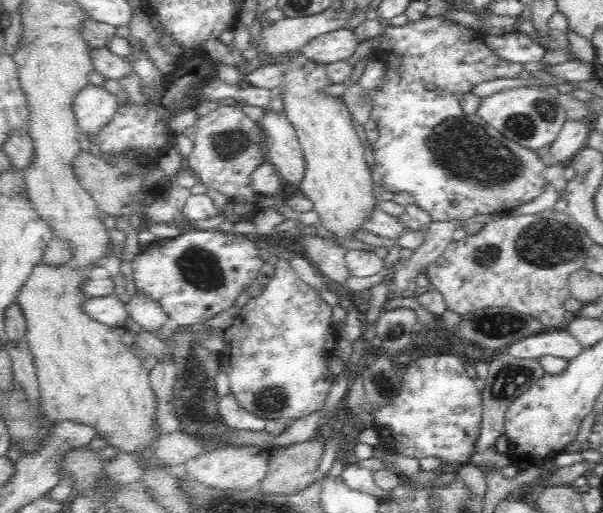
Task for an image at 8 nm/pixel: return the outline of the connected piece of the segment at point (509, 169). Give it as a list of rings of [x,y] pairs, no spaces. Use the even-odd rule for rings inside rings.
[[[446,16],[428,17],[403,26],[389,25],[380,34],[377,49],[385,65],[385,78],[365,103],[372,106],[370,119],[378,127],[378,138],[371,144],[375,159],[372,167],[382,175],[383,189],[410,193],[415,204],[429,213],[434,222],[502,213],[538,197],[550,182],[545,178],[546,158],[541,159],[536,151],[507,139],[477,115],[467,115],[458,98],[470,93],[472,87],[482,81],[517,78],[524,71],[524,64],[498,57],[486,43],[485,35]],[[428,83],[436,89],[426,89]]]

